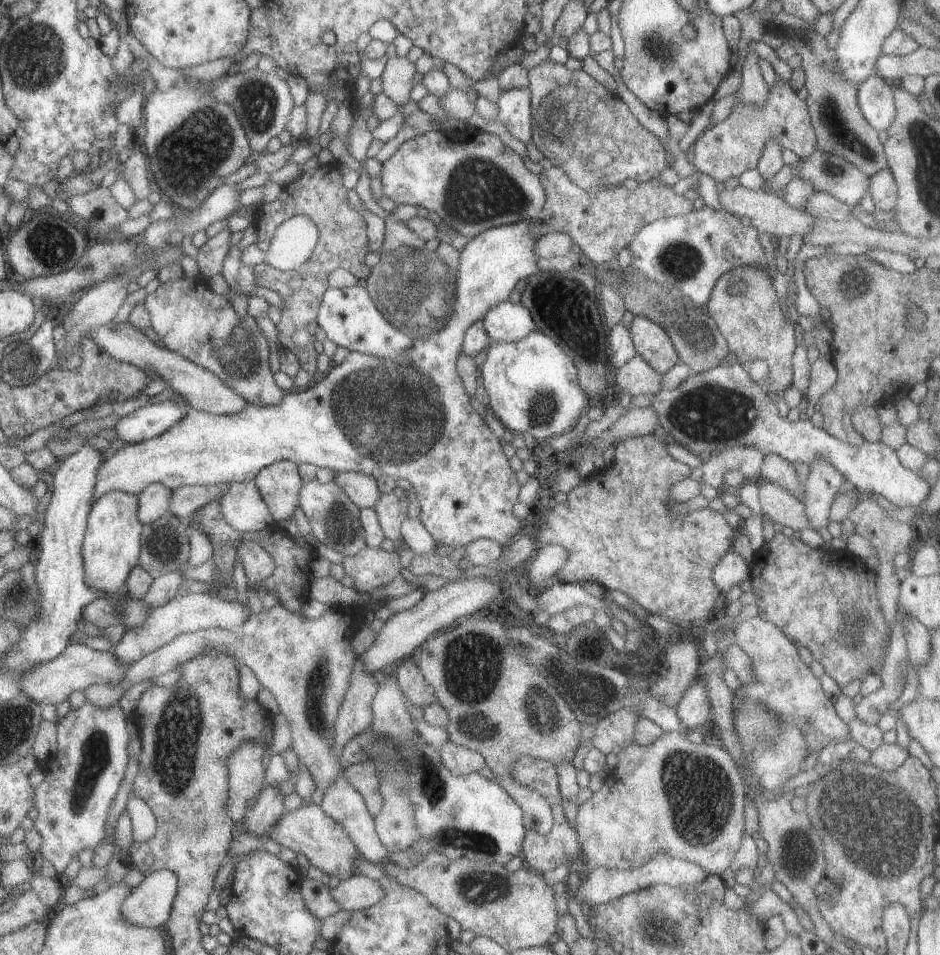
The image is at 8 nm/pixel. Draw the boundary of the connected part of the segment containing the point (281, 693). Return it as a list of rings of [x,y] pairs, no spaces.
[[[277,604],[269,609],[262,608],[257,614],[250,613],[241,624],[229,630],[209,627],[179,634],[161,648],[132,662],[125,668],[121,682],[113,686],[89,685],[82,693],[87,704],[109,708],[115,706],[133,684],[174,670],[177,664],[195,658],[197,654],[217,652],[231,656],[238,668],[249,668],[260,687],[269,690],[279,712],[287,720],[289,747],[295,753],[301,769],[309,772],[315,790],[323,791],[344,767],[341,759],[329,754],[329,744],[333,740],[333,721],[349,686],[349,676],[356,659],[349,645],[348,624],[348,617],[335,613],[331,607],[319,618],[313,618],[289,612]]]

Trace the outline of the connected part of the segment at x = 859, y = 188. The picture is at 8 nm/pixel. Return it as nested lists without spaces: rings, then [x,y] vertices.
[[[814,150],[797,163],[792,176],[811,183],[814,191],[824,192],[856,208],[868,190],[868,176],[839,156]]]

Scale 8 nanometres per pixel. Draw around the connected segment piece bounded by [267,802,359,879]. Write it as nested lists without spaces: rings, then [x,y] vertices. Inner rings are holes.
[[[303,802],[293,812],[282,812],[281,818],[269,828],[267,838],[275,841],[280,847],[289,848],[295,854],[303,854],[313,868],[318,868],[323,877],[336,876],[346,879],[355,871],[355,859],[359,855],[349,836],[332,818],[325,816],[319,805]]]

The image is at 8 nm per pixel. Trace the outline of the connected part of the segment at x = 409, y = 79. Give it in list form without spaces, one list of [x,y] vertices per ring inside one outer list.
[[[390,57],[384,64],[379,80],[381,92],[396,105],[403,105],[409,99],[409,91],[413,86],[413,63],[406,57]]]

